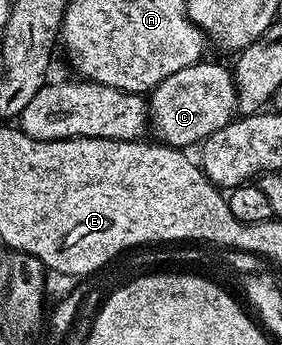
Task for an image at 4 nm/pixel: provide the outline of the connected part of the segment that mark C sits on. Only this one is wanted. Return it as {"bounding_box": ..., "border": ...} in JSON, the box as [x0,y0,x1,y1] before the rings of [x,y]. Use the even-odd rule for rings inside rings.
{"bounding_box":[148,62,238,148],"border":[[[197,62],[160,80],[160,84],[149,91],[148,105],[149,125],[159,143],[179,148],[197,147],[208,136],[212,136],[212,132],[220,132],[220,128],[234,121],[238,110],[234,75],[218,62]]]}

